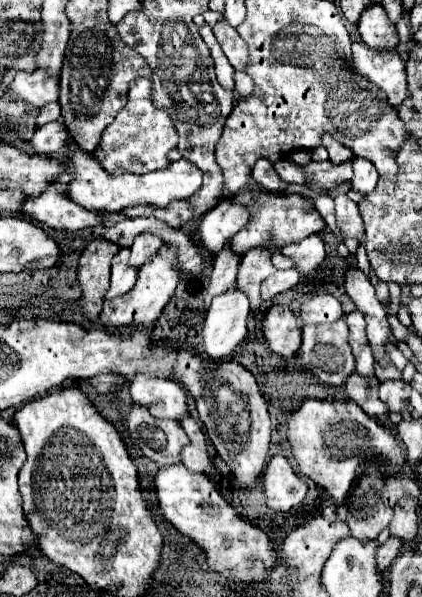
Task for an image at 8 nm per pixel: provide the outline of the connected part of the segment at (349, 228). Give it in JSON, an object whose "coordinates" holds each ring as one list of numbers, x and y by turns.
{"coordinates":[[337,197,335,199,335,217,337,217,337,227,343,239,347,237,355,237,355,239,363,239,365,231,363,231,363,219,357,211,357,203,351,201,349,197]]}

